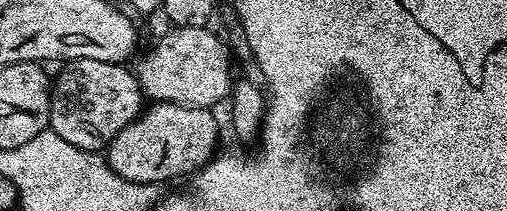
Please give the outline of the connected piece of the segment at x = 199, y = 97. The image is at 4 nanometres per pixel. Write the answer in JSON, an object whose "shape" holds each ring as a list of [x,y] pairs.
{"shape":[[[171,27],[134,66],[143,93],[154,102],[215,107],[231,95],[234,85],[230,54],[209,27]]]}

